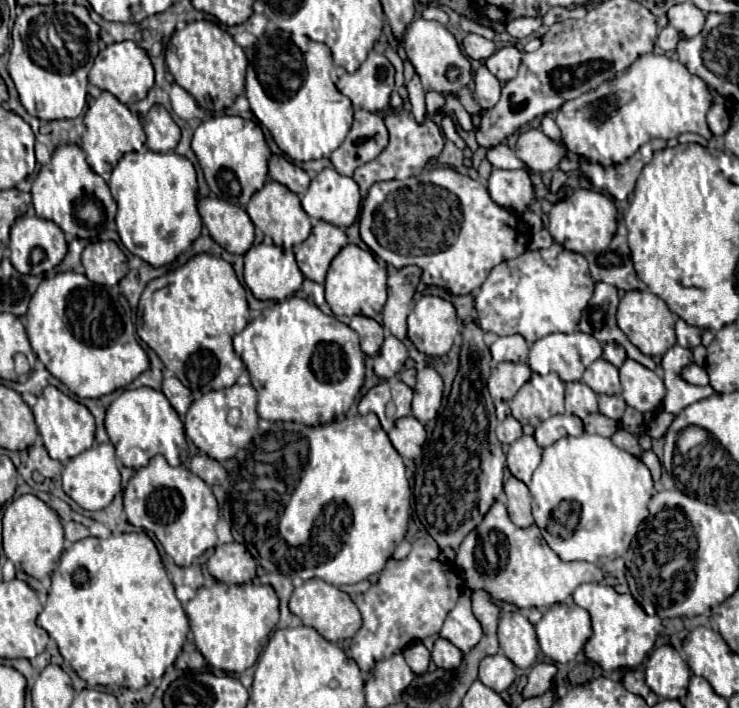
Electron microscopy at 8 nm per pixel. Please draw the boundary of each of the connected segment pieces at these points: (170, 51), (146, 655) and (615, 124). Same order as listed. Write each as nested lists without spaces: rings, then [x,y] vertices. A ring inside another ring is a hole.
[[[193,21],[185,29],[175,31],[165,49],[165,63],[175,83],[183,87],[201,109],[219,111],[229,107],[243,93],[247,57],[233,37],[211,21]]]
[[[93,523],[89,531],[93,537],[81,539],[73,543],[69,551],[63,551],[51,577],[49,599],[43,613],[37,617],[37,623],[51,639],[55,639],[63,659],[89,685],[143,689],[153,679],[161,679],[165,669],[175,663],[189,633],[189,619],[185,611],[181,611],[181,601],[175,597],[175,589],[163,569],[159,551],[151,537],[145,533],[115,535],[103,523]],[[79,569],[87,571],[88,580],[77,585],[73,577]]]
[[[651,53],[637,59],[623,75],[625,79],[603,83],[599,89],[567,101],[559,109],[555,121],[567,151],[609,167],[625,163],[643,143],[655,137],[667,141],[681,133],[697,133],[711,139],[711,131],[705,123],[705,115],[713,105],[711,93],[703,79],[689,73],[685,65],[665,55]],[[623,93],[629,93],[631,99],[623,101]]]

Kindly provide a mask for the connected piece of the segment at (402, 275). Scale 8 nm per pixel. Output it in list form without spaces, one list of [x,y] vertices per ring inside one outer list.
[[[405,267],[397,269],[397,273],[393,273],[387,281],[389,299],[383,307],[383,327],[401,341],[407,339],[407,315],[419,275],[417,267]]]

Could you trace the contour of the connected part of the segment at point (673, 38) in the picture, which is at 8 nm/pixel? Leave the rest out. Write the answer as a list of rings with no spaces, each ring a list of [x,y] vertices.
[[[667,25],[661,33],[659,33],[659,39],[657,39],[657,45],[663,49],[663,51],[673,51],[675,47],[677,47],[677,43],[679,43],[679,33],[677,33],[677,29],[675,27],[671,27],[671,25]]]

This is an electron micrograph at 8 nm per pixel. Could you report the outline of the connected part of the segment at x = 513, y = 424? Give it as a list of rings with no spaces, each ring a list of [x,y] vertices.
[[[511,415],[503,421],[503,423],[499,423],[499,427],[497,427],[497,437],[499,437],[499,441],[503,443],[503,445],[509,445],[509,443],[513,443],[515,439],[519,439],[523,433],[521,433],[521,425],[517,423],[517,419],[513,419]]]

